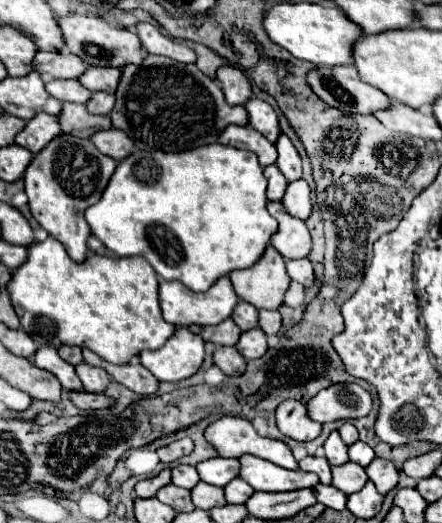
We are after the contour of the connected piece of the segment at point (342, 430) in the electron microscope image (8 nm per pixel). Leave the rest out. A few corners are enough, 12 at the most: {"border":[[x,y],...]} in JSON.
{"border":[[349,421],[339,427],[339,435],[347,445],[359,439],[355,425]]}

